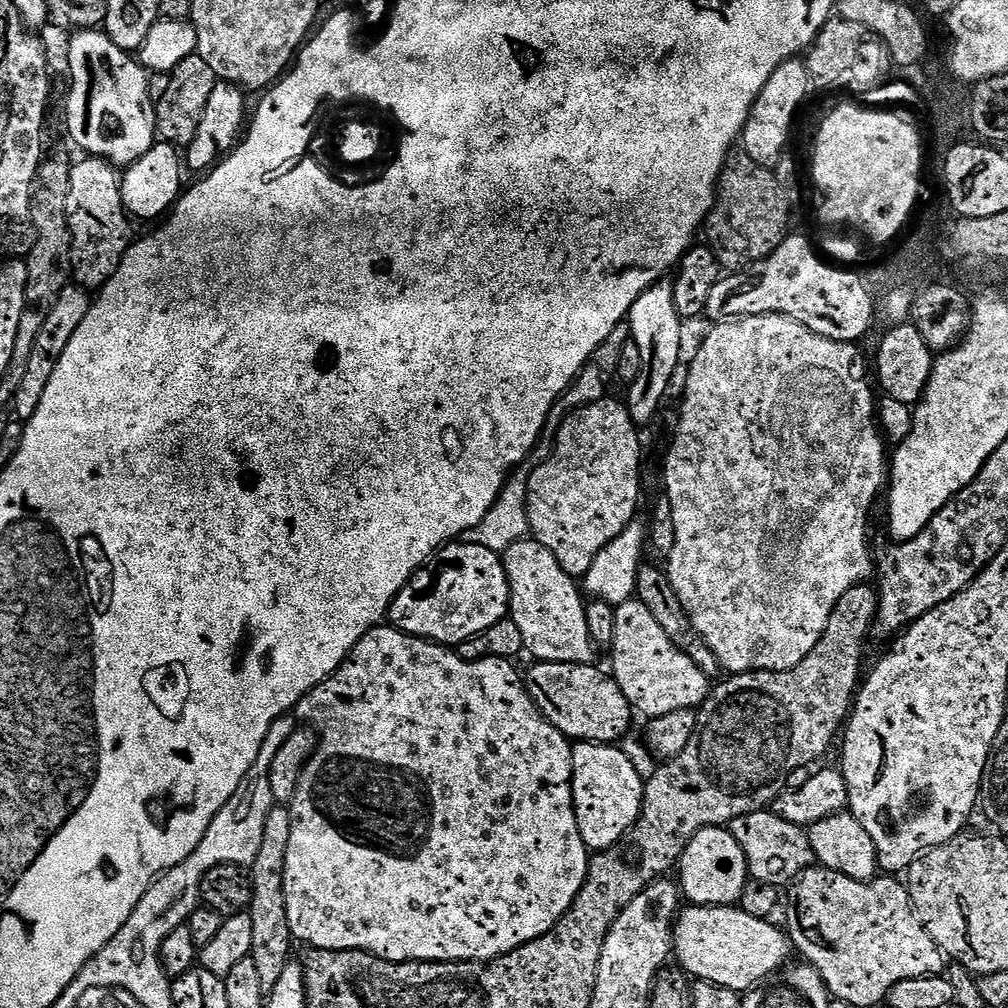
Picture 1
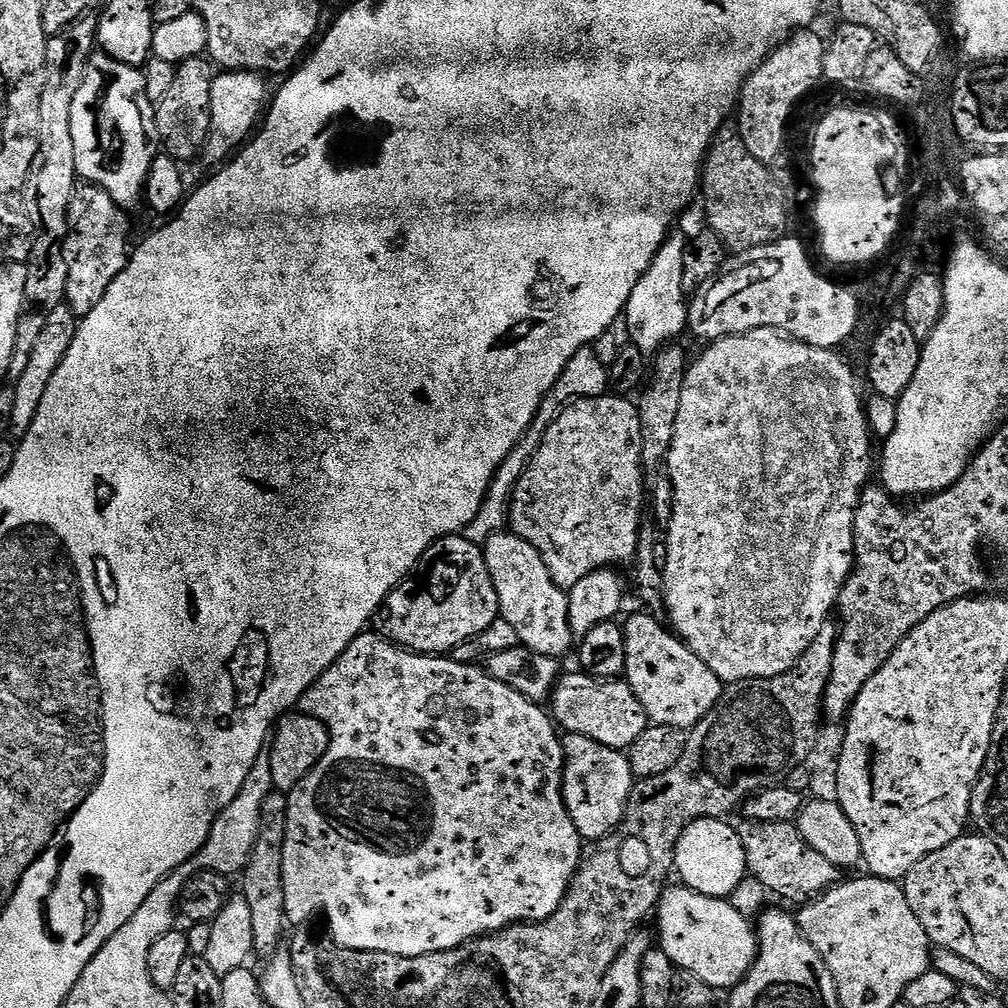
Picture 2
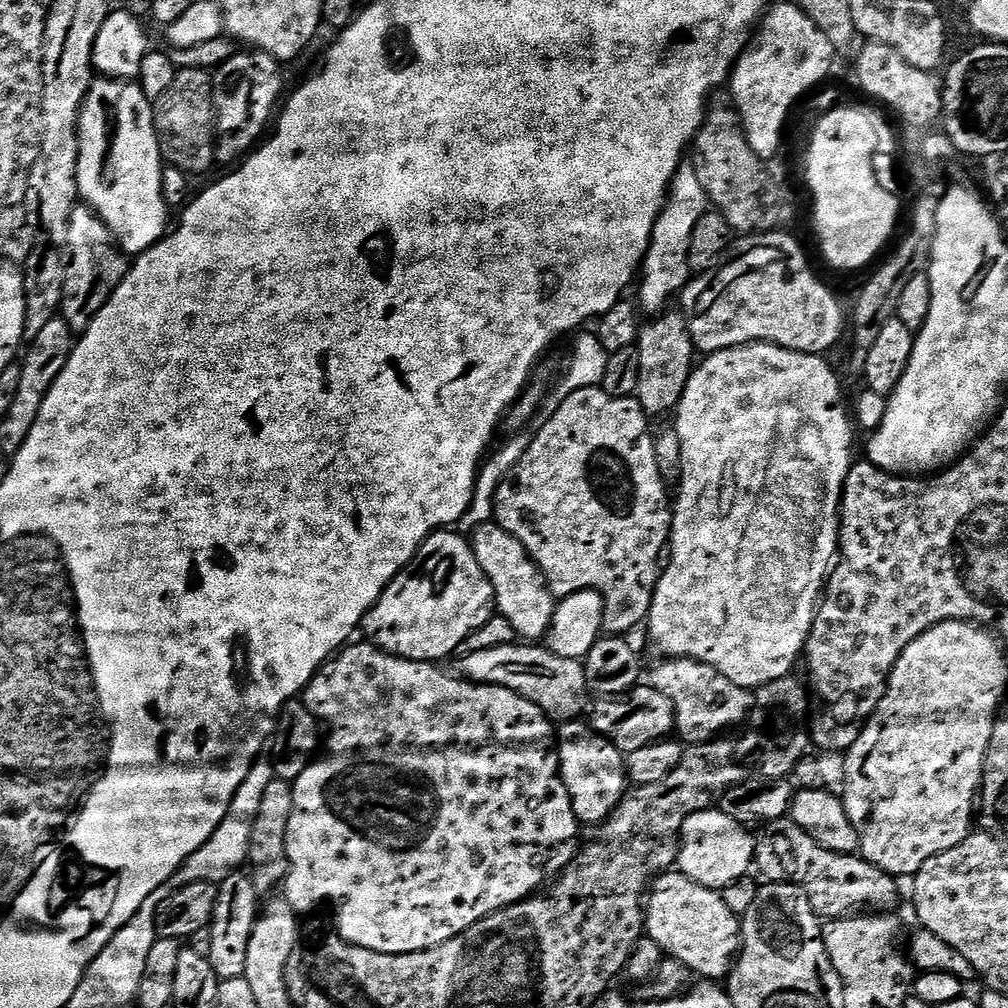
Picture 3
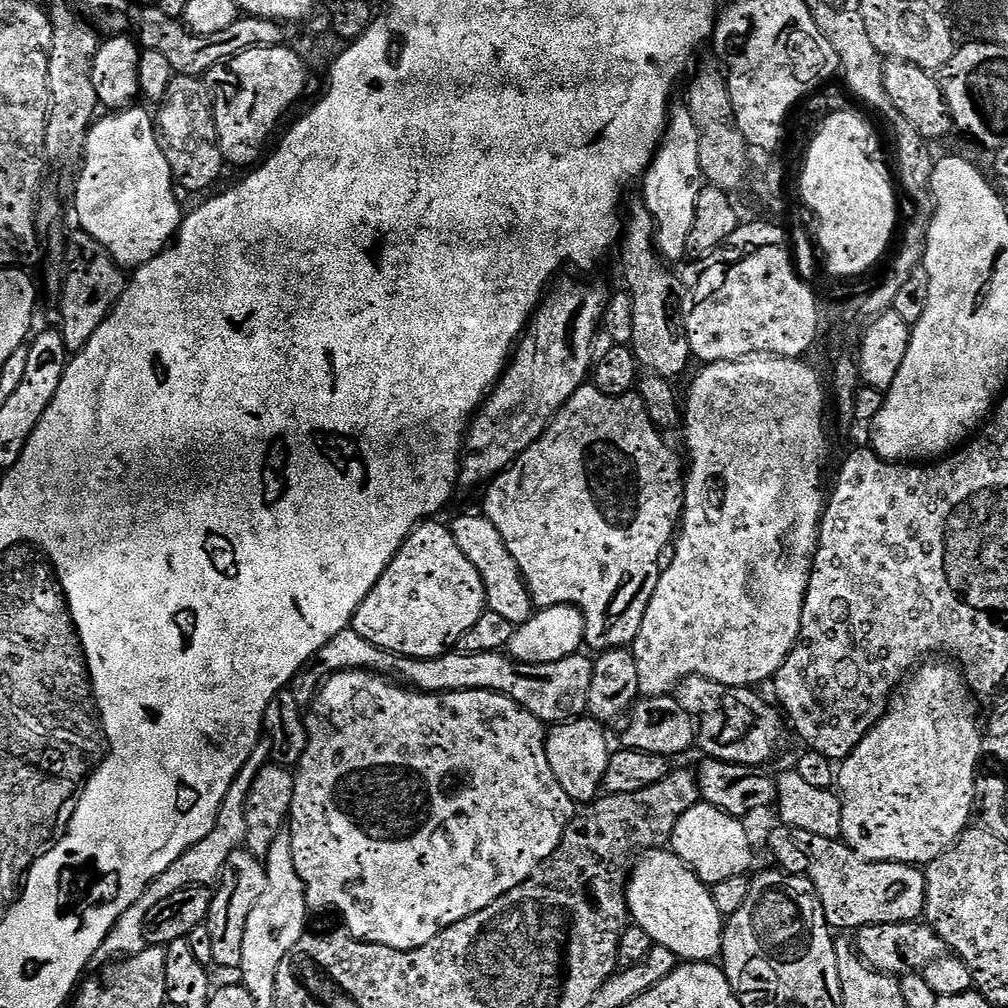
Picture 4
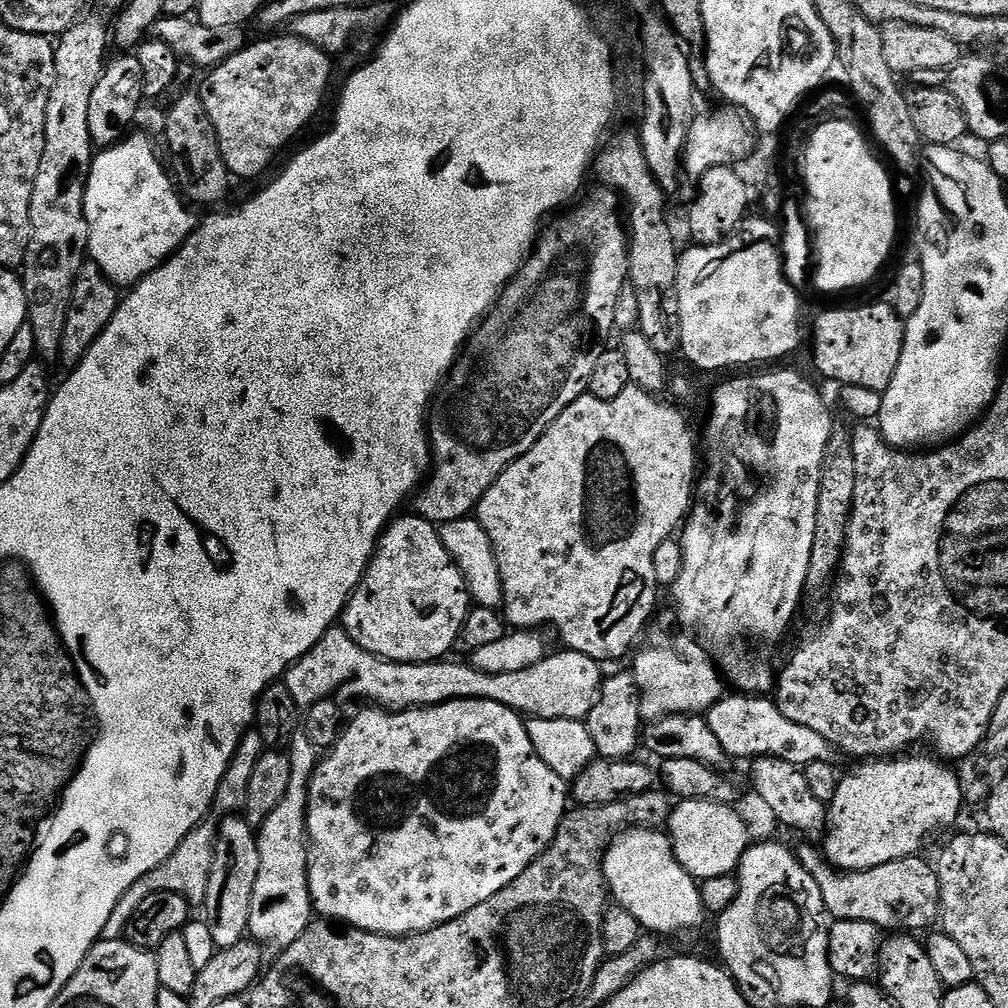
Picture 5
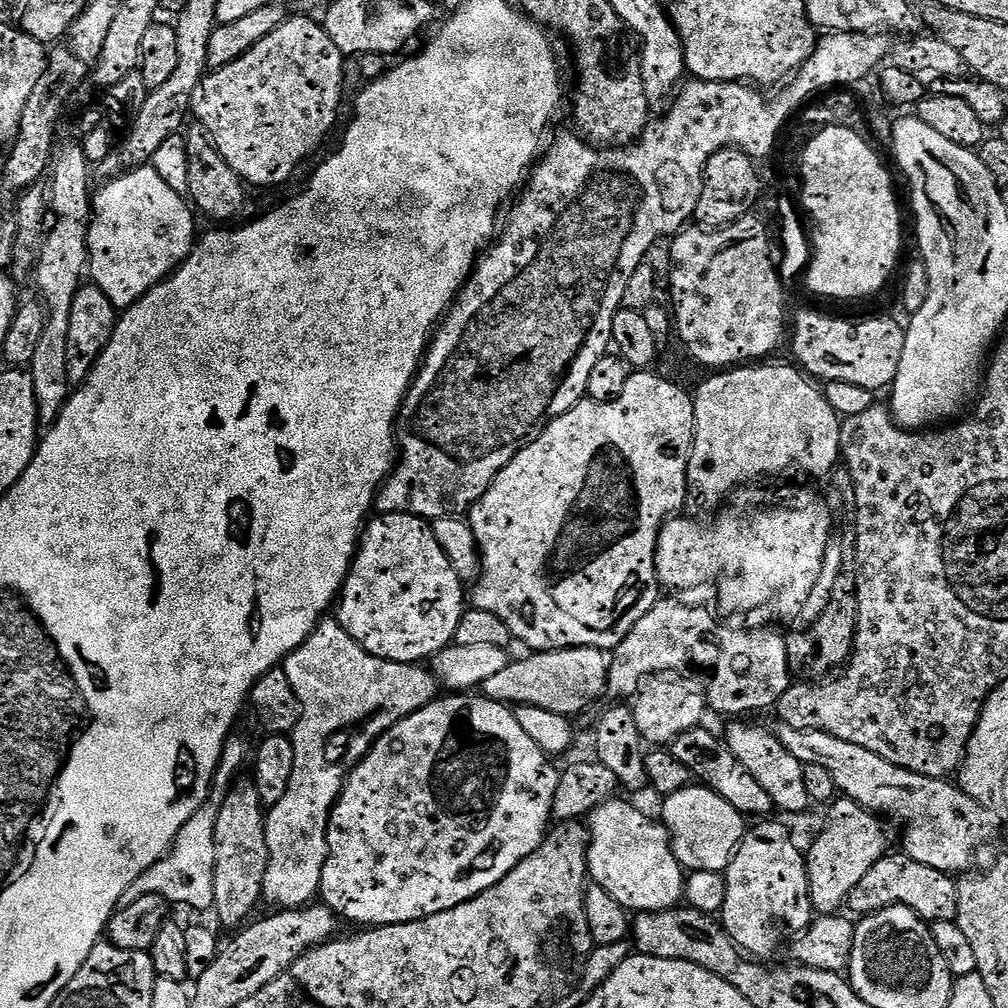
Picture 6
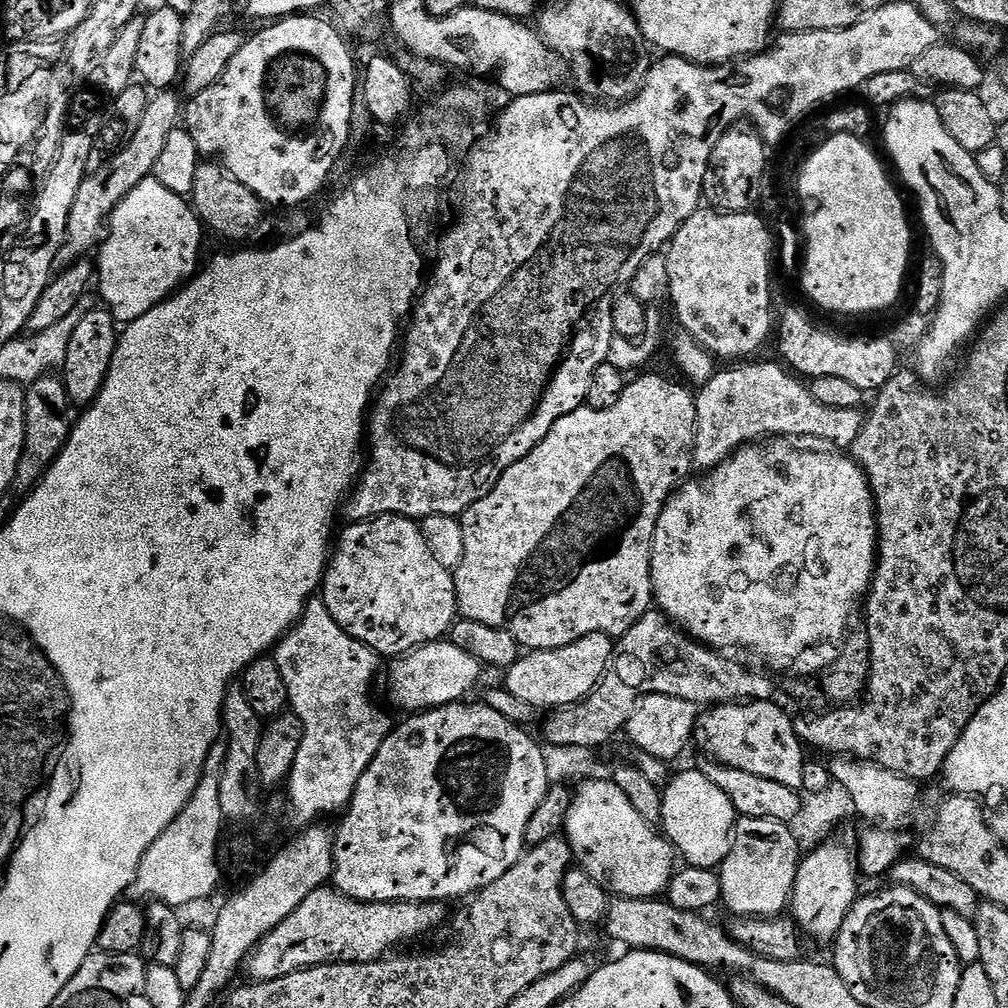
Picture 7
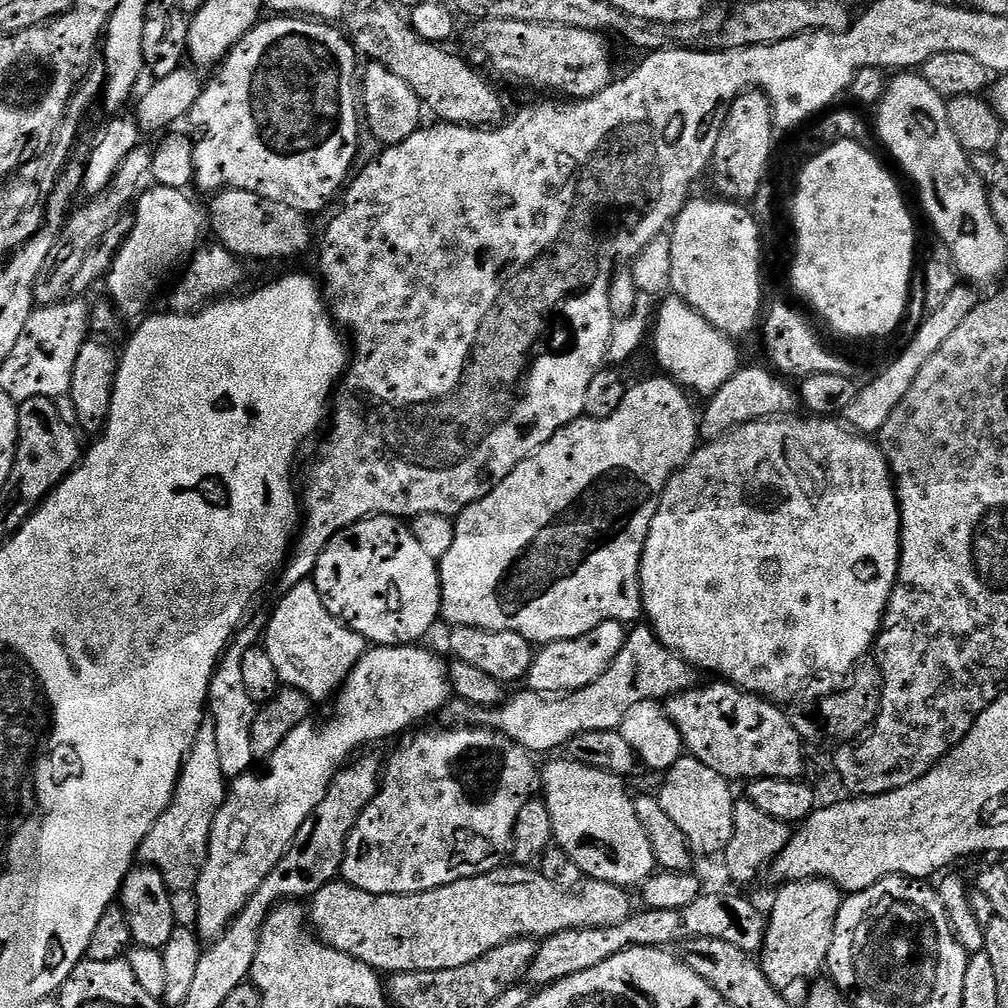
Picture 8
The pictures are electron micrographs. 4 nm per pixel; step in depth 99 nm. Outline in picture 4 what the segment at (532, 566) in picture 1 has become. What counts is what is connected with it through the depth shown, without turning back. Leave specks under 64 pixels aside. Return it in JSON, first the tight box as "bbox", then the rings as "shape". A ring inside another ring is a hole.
{"bbox":[450,512,534,626],"shape":[[[468,512],[456,521],[451,521],[450,527],[454,542],[458,542],[458,550],[462,550],[466,558],[470,558],[474,570],[478,570],[482,578],[482,586],[486,590],[487,611],[498,614],[517,626],[526,623],[534,611],[532,596],[522,578],[522,570],[518,570],[518,562],[514,562],[510,550],[506,550],[506,542],[502,542],[502,534],[498,534],[494,522],[490,522],[490,518],[483,514],[475,516]]]}

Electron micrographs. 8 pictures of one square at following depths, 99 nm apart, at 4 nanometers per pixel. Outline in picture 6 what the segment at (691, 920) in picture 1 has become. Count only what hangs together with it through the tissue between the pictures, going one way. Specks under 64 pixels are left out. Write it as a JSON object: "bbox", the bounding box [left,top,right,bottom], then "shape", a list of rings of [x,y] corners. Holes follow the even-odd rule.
{"bbox":[586,798,685,913],"shape":[[[621,798],[608,800],[598,806],[587,817],[586,827],[590,837],[588,842],[588,874],[591,883],[602,886],[610,898],[618,898],[618,902],[627,908],[629,913],[661,912],[667,908],[675,908],[684,900],[685,869],[681,868],[678,858],[672,849],[672,837],[659,819],[651,820],[644,812],[639,812],[632,804]]]}

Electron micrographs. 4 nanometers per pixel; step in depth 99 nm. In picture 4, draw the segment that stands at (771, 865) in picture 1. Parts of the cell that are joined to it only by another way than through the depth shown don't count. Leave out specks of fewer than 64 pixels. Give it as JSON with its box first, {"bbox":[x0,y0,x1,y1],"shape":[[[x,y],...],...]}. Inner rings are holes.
{"bbox":[769,826,926,930],"shape":[[[776,826],[769,838],[772,856],[779,867],[789,876],[804,876],[814,886],[822,902],[824,917],[829,929],[849,928],[855,930],[871,924],[889,924],[890,922],[919,921],[924,916],[926,902],[926,882],[924,872],[910,864],[872,864],[861,860],[854,850],[850,850],[843,839],[821,838],[818,834],[809,834],[807,830]]]}

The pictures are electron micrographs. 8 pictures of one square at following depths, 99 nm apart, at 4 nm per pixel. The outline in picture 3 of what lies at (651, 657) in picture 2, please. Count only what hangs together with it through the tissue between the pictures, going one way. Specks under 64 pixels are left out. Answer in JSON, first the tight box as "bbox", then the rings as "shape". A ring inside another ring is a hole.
{"bbox":[650,658,745,745],"shape":[[[664,658],[659,662],[661,664],[656,664],[652,668],[650,684],[664,694],[674,706],[676,732],[685,745],[705,744],[708,740],[745,723],[745,689],[739,688],[737,684],[718,674],[714,666],[706,666],[697,660],[675,658]]]}

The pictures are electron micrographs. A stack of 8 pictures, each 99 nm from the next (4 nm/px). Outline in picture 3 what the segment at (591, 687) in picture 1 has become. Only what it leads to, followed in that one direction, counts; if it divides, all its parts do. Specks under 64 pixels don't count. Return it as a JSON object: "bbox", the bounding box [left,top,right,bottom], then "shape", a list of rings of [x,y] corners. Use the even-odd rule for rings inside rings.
{"bbox":[590,686,676,753],"shape":[[[637,686],[620,696],[606,696],[595,701],[592,708],[592,720],[590,726],[599,736],[605,738],[614,745],[619,752],[629,753],[634,750],[642,750],[642,746],[650,746],[665,738],[671,737],[676,732],[676,711],[668,698],[659,690],[651,686]]]}

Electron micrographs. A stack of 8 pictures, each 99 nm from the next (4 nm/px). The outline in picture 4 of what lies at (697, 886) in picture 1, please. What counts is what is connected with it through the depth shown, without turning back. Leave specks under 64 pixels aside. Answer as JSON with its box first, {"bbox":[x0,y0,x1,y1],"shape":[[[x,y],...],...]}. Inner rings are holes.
{"bbox":[670,803,752,886],"shape":[[[698,803],[678,818],[670,841],[671,851],[703,884],[711,886],[725,878],[743,876],[752,864],[752,840],[744,824],[743,819],[726,814],[721,808]]]}

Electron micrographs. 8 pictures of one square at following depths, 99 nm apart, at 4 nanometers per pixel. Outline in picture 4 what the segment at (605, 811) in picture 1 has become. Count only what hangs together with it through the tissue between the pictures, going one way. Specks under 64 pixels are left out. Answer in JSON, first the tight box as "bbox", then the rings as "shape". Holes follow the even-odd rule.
{"bbox":[546,718,610,806],"shape":[[[591,718],[567,720],[565,724],[553,724],[547,729],[546,758],[550,758],[550,770],[558,778],[558,786],[570,794],[577,805],[583,806],[599,797],[610,755],[608,740],[604,737],[605,725]]]}

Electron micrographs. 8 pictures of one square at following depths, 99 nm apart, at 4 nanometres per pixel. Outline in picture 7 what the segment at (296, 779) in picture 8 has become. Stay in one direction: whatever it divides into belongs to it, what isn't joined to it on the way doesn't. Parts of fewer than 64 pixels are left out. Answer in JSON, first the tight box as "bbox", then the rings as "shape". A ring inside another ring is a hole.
{"bbox":[388,639,482,714],"shape":[[[447,639],[435,640],[432,644],[424,644],[421,648],[414,648],[404,655],[395,657],[388,668],[388,696],[400,708],[405,708],[405,713],[419,714],[429,708],[441,708],[447,704],[455,704],[463,701],[464,696],[480,680],[482,665],[475,660],[466,650],[458,650]]]}

